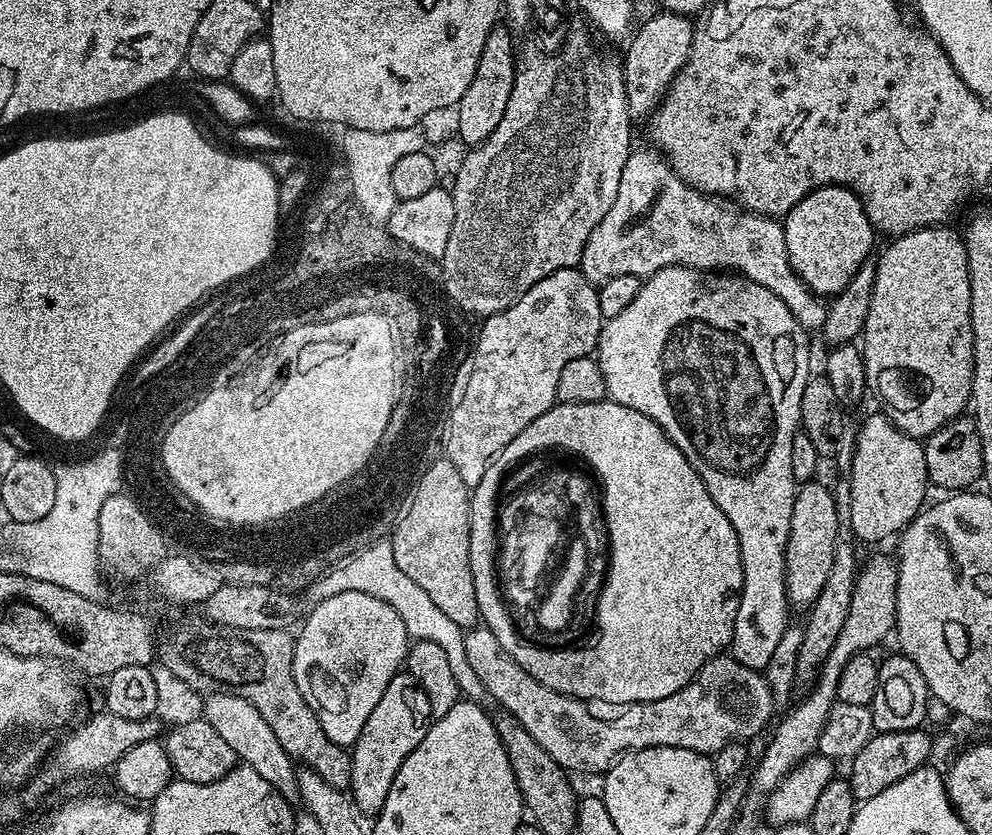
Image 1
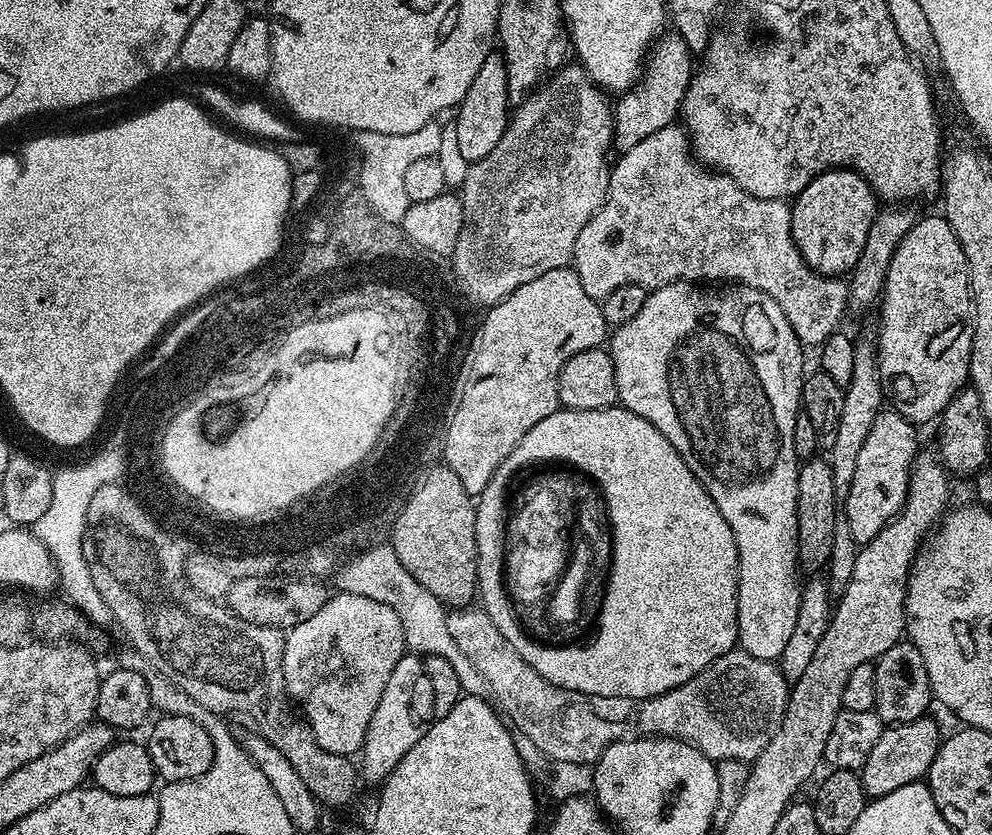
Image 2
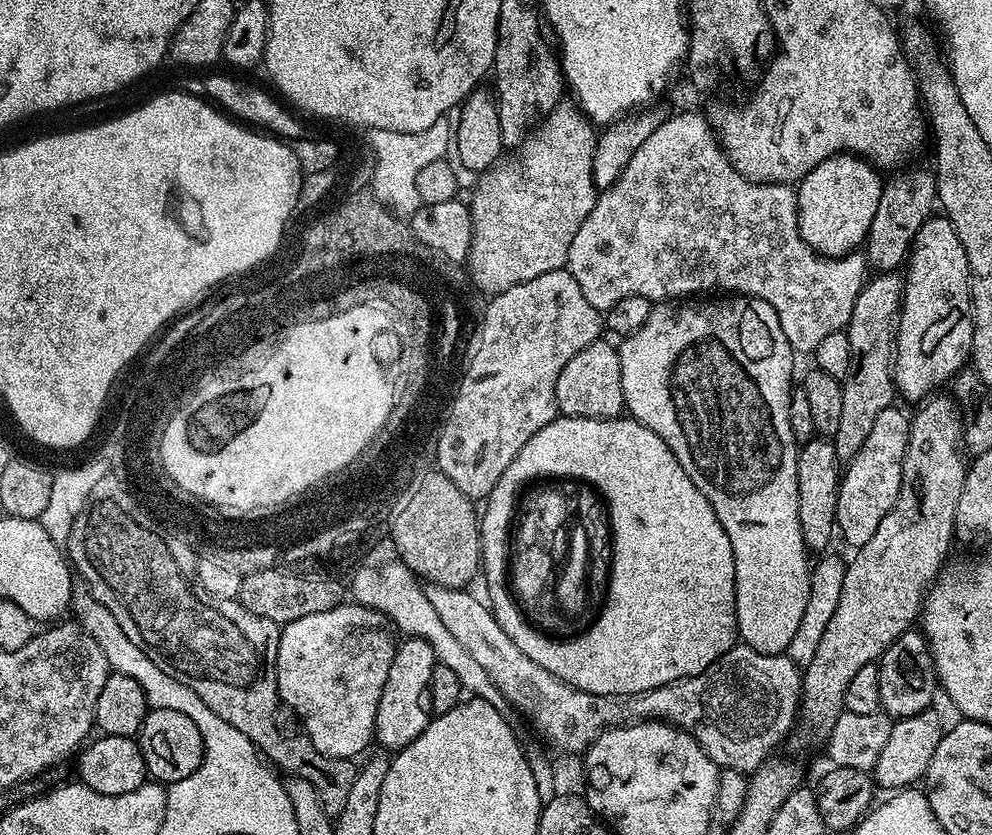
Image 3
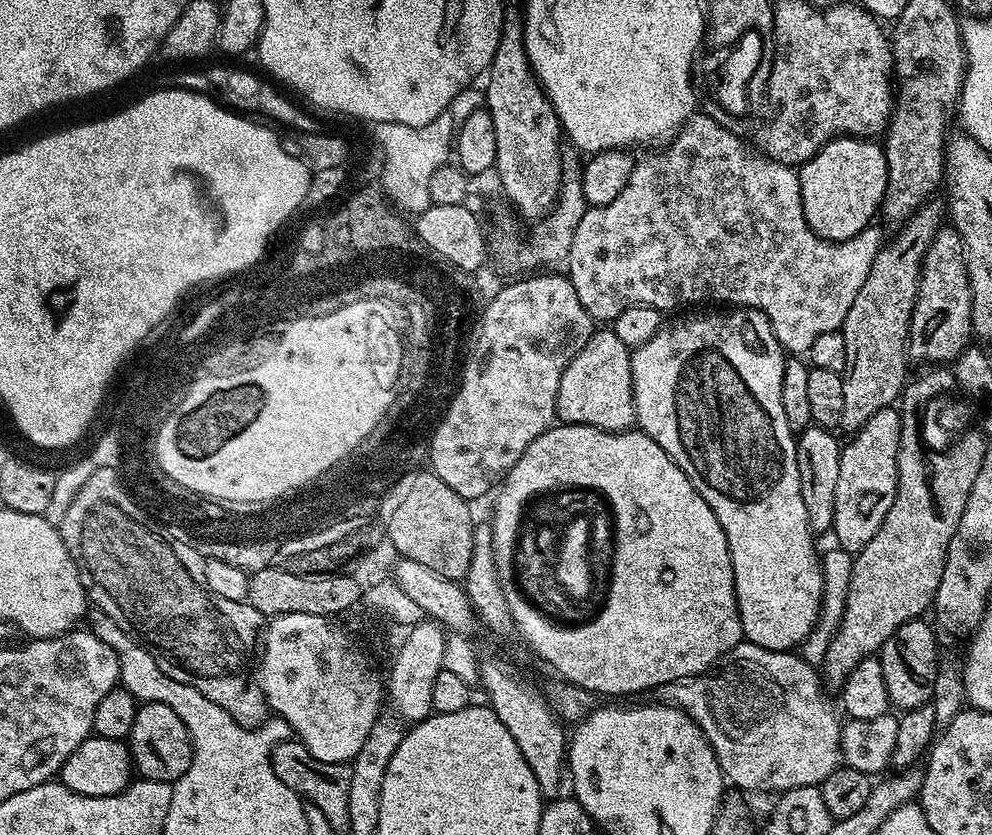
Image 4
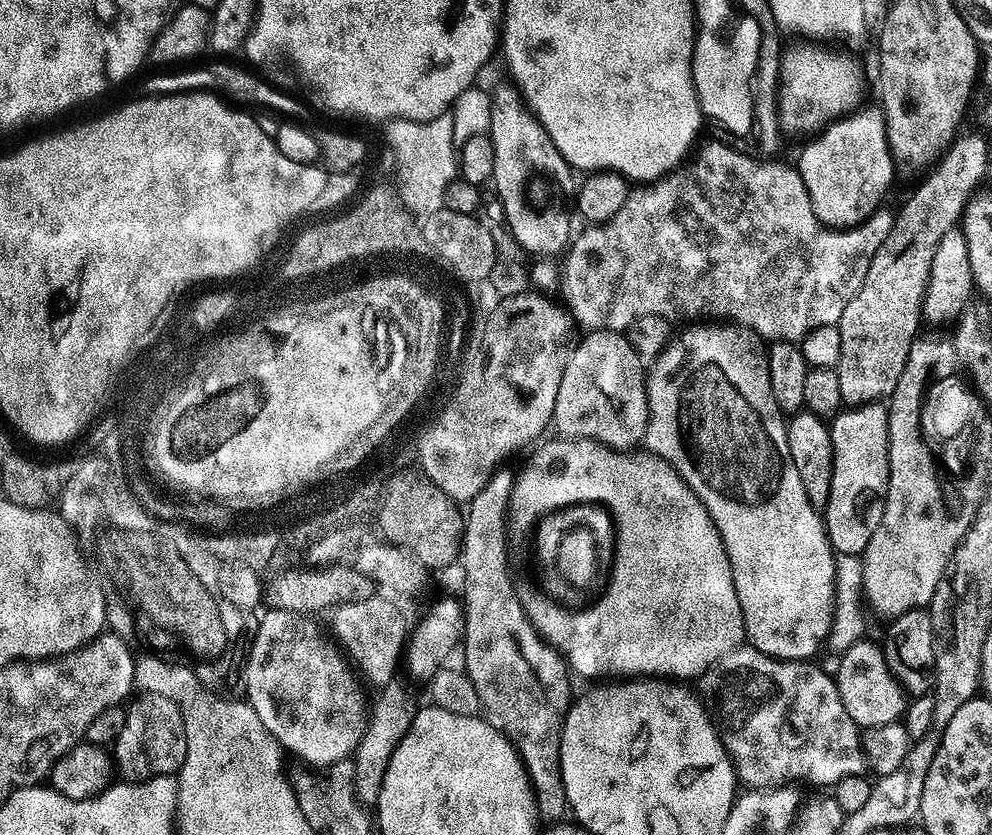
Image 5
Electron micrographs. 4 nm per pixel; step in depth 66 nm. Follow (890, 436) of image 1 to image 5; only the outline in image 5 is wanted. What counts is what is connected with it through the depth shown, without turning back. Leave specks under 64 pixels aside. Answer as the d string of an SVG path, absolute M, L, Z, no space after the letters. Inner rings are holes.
M883 403L862 404L851 410L842 410L837 416L831 417L832 449L834 450L834 466L830 474L830 498L822 509L824 528L828 532L828 540L832 543L833 553L841 556L860 556L866 550L866 542L878 530L878 522L882 522L882 510L886 506L886 494L888 493L888 479L890 478L890 462L888 461L888 410Z

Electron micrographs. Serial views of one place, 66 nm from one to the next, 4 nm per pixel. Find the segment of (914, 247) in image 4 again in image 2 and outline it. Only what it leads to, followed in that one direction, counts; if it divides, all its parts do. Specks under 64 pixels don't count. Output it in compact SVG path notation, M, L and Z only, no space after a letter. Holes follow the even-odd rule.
M871 339L856 340L854 350L854 378L844 388L842 402L842 422L838 422L838 435L834 438L834 446L827 449L826 459L832 468L834 478L834 537L831 543L830 558L826 565L826 583L833 595L839 596L849 584L854 572L854 562L858 545L850 531L850 524L846 517L846 498L850 494L850 482L854 482L854 469L858 466L858 454L862 445L866 443L866 434L870 434L870 426L874 426L874 418L882 411L886 400L886 389L880 383L880 368L876 365L876 345Z

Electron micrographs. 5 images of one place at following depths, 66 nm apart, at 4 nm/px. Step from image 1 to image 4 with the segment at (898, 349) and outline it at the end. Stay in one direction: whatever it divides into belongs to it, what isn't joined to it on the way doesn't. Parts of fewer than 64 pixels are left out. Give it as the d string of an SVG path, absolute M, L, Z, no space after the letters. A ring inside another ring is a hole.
M944 226L932 239L932 244L924 255L924 266L920 269L920 289L916 295L916 305L908 331L908 354L913 361L925 360L925 365L940 366L945 362L955 361L956 357L969 347L968 336L972 335L972 287L968 281L964 243L955 228Z

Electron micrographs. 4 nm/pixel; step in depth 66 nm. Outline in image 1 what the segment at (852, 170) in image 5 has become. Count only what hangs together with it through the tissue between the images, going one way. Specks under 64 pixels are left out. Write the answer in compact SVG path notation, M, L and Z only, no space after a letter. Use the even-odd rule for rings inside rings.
M827 184L825 188L806 194L806 198L802 198L802 202L798 202L798 206L791 208L783 217L782 223L786 234L786 254L794 274L798 274L804 285L821 298L833 298L847 286L858 273L860 264L866 263L873 255L872 243L878 239L859 196L842 184Z

